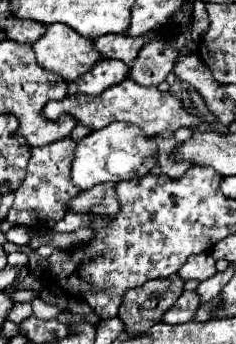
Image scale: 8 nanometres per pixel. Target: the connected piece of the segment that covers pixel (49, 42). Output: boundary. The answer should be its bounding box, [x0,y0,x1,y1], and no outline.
[33,23,105,81]

